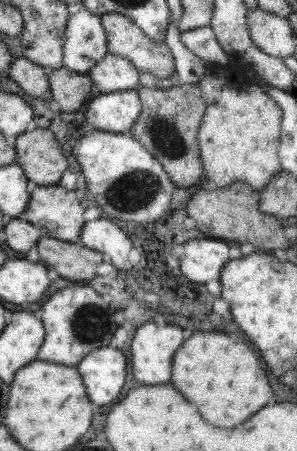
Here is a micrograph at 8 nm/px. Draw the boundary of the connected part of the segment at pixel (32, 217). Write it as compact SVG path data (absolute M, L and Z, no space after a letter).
M59 185L36 186L29 193L28 203L25 211L16 218L19 221L26 221L40 228L42 235L49 236L63 242L74 243L79 237L83 222L83 202L77 199L73 190L65 190Z

